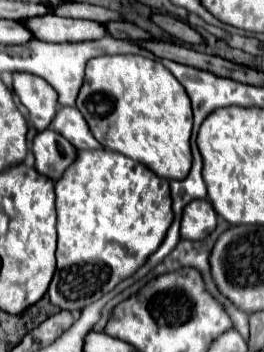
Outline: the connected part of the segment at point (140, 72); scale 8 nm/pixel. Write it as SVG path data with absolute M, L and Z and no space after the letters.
M102 55L90 59L76 107L106 149L140 161L164 179L184 179L190 173L192 107L184 87L160 61L142 55Z

